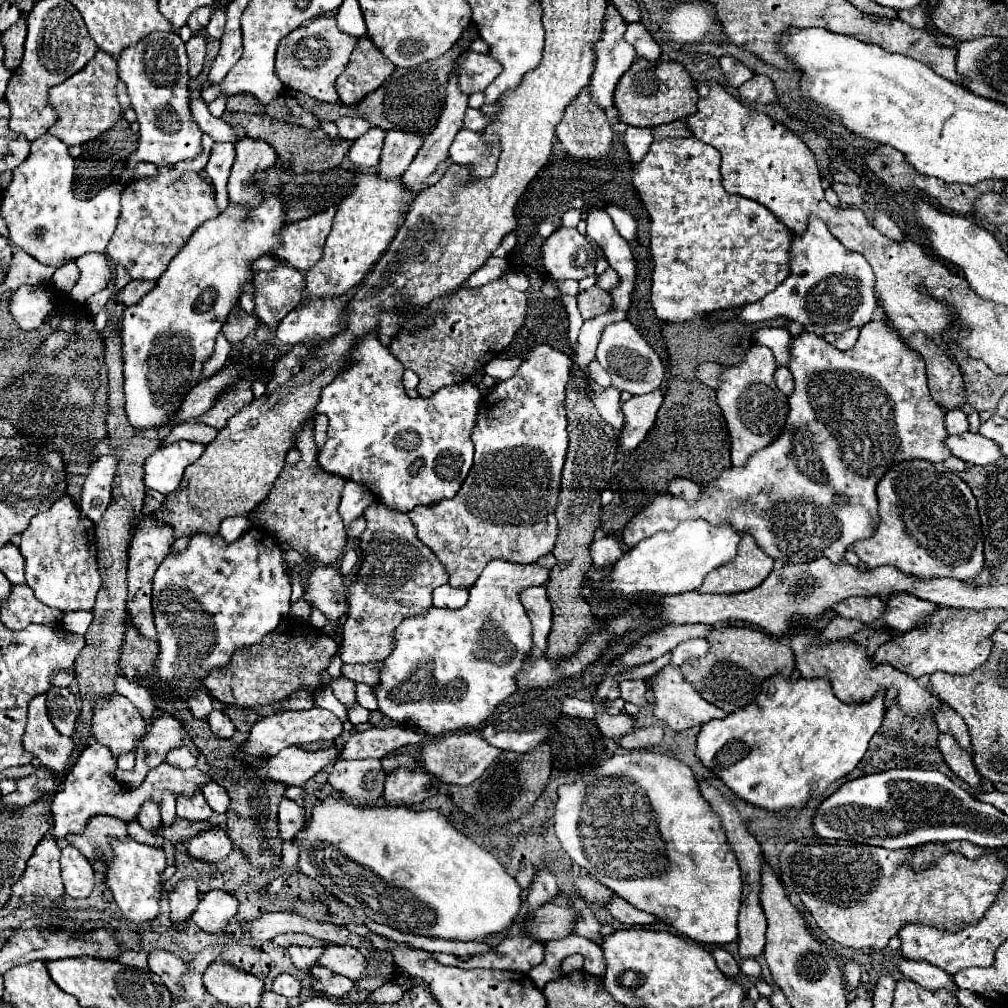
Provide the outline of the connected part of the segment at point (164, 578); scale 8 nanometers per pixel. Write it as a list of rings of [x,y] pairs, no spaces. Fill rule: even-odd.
[[[253,526],[235,542],[225,542],[219,534],[197,534],[191,538],[187,550],[165,556],[153,576],[151,600],[159,636],[155,678],[169,684],[175,700],[187,700],[193,690],[203,690],[205,674],[229,664],[229,658],[237,648],[257,644],[265,634],[277,628],[291,606],[291,584],[283,568],[281,546],[267,530]]]

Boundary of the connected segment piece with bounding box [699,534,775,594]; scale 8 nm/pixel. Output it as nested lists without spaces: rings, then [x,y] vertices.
[[[741,534],[741,546],[737,548],[737,558],[721,570],[705,576],[701,592],[707,594],[735,594],[759,586],[773,570],[773,558],[767,556],[755,542],[751,534]]]

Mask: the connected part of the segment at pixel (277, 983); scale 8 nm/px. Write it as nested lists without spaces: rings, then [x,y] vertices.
[[[279,974],[275,980],[273,980],[273,986],[271,986],[273,992],[285,996],[285,998],[297,998],[299,996],[299,980],[291,974]]]

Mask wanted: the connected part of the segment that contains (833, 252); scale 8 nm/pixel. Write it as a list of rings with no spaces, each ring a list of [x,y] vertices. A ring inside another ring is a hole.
[[[815,214],[809,216],[807,222],[807,230],[803,234],[793,234],[793,242],[789,248],[789,276],[781,282],[781,286],[777,286],[773,292],[769,292],[765,298],[747,304],[739,318],[747,324],[751,322],[763,322],[769,318],[789,318],[793,322],[799,322],[807,332],[813,332],[817,336],[823,334],[841,334],[853,326],[865,326],[867,322],[871,322],[875,318],[875,308],[877,308],[877,298],[873,294],[873,270],[869,266],[869,262],[863,258],[863,254],[853,252],[849,248],[845,248],[827,228],[825,222],[821,222],[821,218],[817,218]]]

